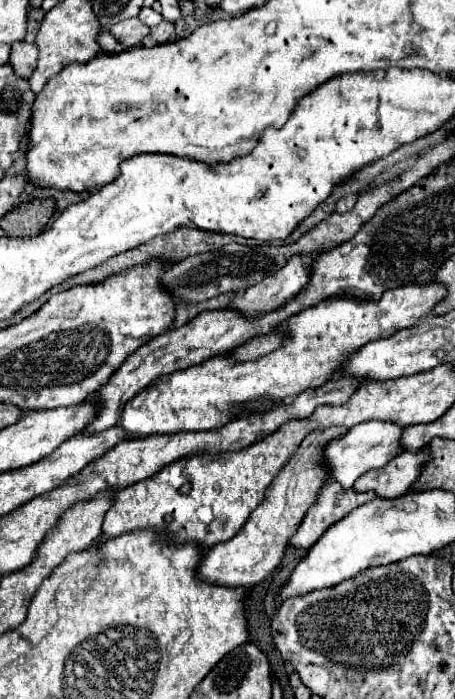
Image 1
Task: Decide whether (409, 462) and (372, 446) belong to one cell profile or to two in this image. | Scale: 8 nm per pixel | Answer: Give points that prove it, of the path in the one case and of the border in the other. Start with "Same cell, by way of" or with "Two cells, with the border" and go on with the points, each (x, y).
Two cells, with the border (353, 488), (355, 481), (358, 481), (358, 478), (362, 477), (363, 473), (370, 472), (371, 469), (383, 468), (393, 457), (399, 455), (402, 450)

